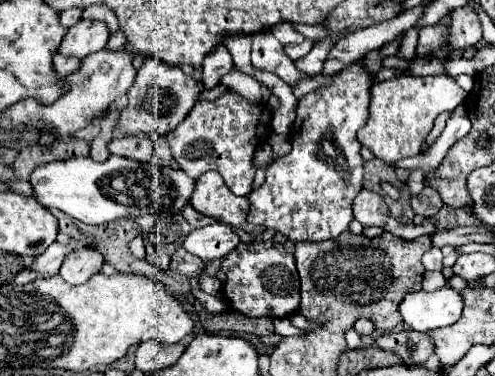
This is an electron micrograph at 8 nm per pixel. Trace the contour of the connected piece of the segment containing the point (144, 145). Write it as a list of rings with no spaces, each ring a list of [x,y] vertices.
[[[146,135],[112,139],[108,149],[114,155],[124,155],[124,157],[130,157],[136,161],[150,161],[150,157],[152,157],[152,141]]]

